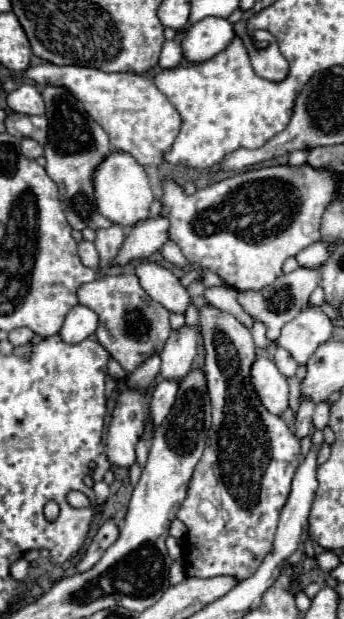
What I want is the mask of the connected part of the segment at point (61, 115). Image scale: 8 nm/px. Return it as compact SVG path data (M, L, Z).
M45 86L41 96L45 100L47 120L49 124L53 124L49 126L49 136L45 142L45 160L47 160L45 172L59 186L67 222L71 224L73 230L79 232L83 228L91 228L91 230L109 228L111 222L99 214L93 194L93 172L111 152L109 136L95 120L87 116L83 104L77 102L67 90L57 86Z

